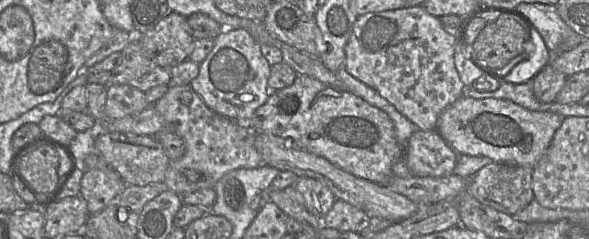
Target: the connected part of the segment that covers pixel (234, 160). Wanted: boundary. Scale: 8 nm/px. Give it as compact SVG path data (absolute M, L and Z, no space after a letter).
M169 85L167 92L153 106L168 123L174 126L174 133L185 143L184 155L178 160L170 161L168 165L163 182L164 188L178 195L214 188L225 174L235 169L250 169L266 165L254 147L254 132L261 131L254 131L245 122L236 122L213 112L190 85Z

